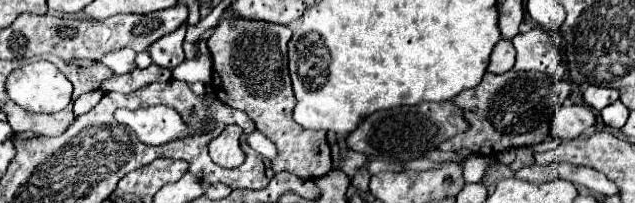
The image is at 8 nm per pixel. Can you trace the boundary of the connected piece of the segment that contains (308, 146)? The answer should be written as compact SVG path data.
M222 19L206 43L214 61L212 89L216 99L222 103L246 111L256 123L258 131L278 147L278 159L272 161L276 173L288 171L302 179L316 179L332 169L332 157L328 153L326 131L310 131L298 127L292 119L294 93L286 55L290 37L292 31L284 25L246 19Z

